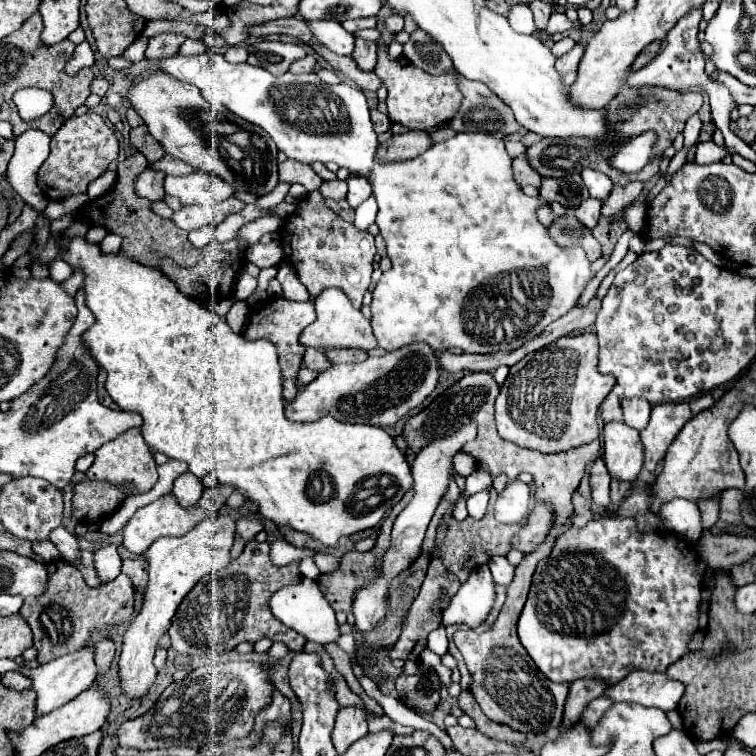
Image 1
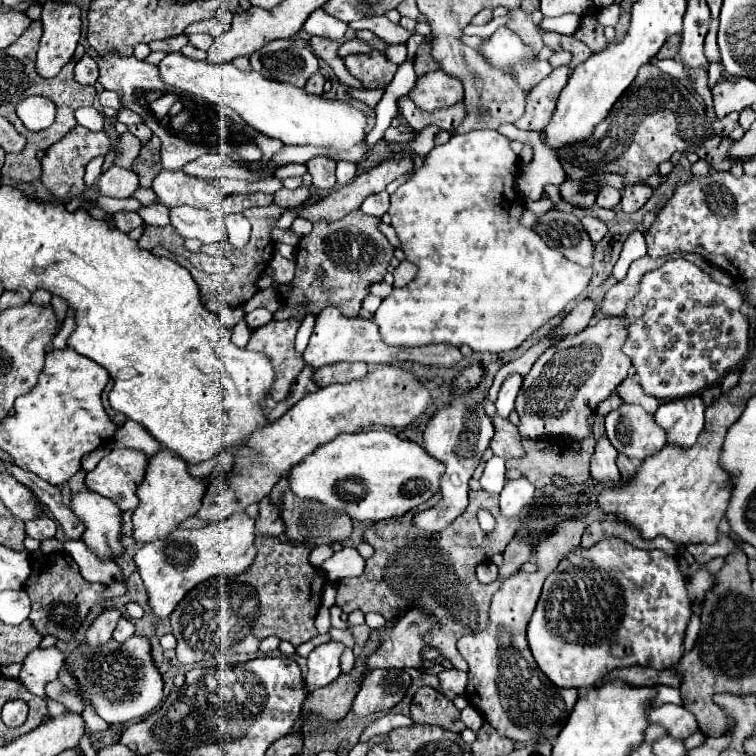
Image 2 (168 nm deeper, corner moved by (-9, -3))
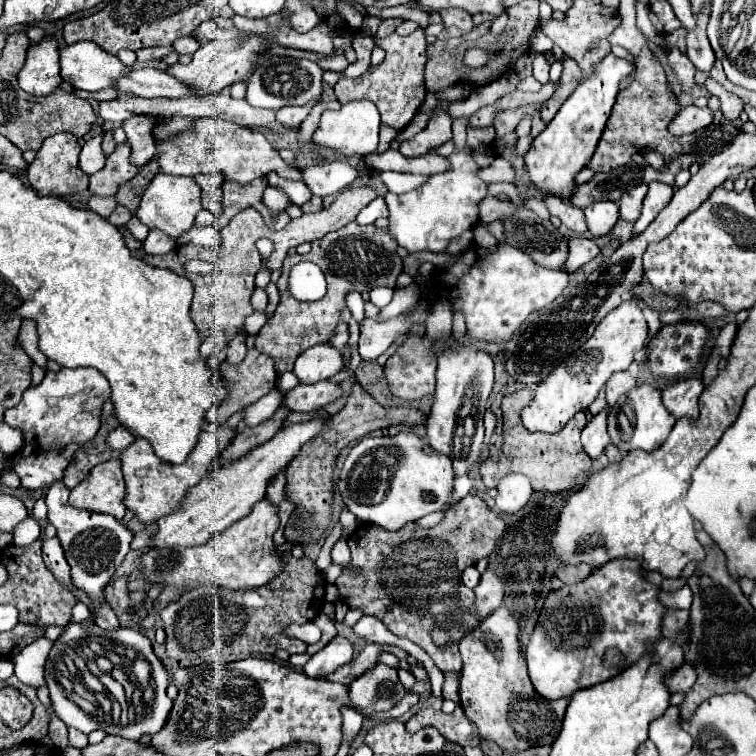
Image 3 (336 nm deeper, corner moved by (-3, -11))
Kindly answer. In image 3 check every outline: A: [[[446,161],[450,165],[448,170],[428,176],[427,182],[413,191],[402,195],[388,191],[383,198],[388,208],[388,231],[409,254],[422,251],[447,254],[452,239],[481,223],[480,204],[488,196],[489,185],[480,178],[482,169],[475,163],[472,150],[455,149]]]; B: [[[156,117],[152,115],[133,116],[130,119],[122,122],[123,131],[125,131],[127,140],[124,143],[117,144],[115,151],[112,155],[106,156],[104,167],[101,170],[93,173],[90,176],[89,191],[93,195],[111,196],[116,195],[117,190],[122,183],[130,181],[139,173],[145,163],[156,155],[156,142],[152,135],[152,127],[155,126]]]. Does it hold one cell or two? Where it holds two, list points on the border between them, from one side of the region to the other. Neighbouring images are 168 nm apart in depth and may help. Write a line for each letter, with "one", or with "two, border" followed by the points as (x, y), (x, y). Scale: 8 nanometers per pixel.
A: one
B: two, border (128, 141), (131, 150), (130, 159), (140, 167)

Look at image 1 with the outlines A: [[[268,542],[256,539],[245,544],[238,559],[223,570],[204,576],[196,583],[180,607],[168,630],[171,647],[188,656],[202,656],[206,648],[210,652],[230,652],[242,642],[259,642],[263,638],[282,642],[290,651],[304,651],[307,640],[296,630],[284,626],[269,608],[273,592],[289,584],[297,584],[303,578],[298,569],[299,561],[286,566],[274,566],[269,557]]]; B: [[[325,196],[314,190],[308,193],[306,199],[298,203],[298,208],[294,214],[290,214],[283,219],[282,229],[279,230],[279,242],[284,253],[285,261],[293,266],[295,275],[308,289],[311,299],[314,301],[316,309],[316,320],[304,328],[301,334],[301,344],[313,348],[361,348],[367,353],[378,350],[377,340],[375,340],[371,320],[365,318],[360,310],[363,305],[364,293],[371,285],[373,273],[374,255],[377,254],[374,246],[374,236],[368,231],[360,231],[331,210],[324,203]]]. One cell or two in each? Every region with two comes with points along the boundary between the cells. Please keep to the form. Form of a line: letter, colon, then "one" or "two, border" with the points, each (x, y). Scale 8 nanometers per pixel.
A: one
B: two, border (312, 298), (326, 287), (337, 286), (359, 309)

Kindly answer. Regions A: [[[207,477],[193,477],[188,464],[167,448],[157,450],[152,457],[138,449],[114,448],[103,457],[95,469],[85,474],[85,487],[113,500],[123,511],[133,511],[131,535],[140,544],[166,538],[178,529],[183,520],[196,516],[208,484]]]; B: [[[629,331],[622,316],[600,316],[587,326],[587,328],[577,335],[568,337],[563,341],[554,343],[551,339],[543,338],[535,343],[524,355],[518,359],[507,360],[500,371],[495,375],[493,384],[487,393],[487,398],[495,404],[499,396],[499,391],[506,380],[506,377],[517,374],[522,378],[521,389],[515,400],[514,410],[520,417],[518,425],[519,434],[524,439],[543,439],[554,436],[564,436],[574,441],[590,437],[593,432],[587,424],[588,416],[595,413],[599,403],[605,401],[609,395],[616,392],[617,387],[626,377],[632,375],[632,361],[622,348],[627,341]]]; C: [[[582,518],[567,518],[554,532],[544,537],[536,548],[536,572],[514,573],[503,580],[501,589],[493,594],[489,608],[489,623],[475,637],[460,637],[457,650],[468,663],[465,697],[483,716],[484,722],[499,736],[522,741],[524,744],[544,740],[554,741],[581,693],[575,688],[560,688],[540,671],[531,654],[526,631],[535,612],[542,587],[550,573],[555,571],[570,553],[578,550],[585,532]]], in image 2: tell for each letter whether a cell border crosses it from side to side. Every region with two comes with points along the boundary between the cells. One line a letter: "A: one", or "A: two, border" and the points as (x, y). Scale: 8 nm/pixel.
A: two, border (148, 457), (142, 479), (135, 488), (137, 504), (134, 510)
B: two, border (554, 343), (533, 362), (526, 375), (522, 378)
C: one

